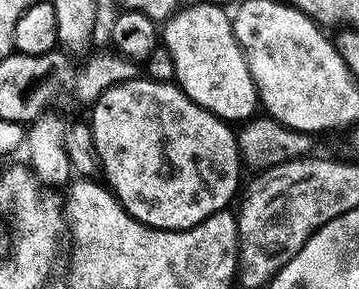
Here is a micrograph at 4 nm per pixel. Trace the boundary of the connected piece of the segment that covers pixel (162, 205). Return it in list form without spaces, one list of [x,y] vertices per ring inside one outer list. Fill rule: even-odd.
[[[138,78],[125,81],[123,84],[115,84],[111,88],[104,90],[94,100],[94,103],[90,105],[89,110],[91,110],[91,120],[89,119],[91,137],[93,138],[93,146],[95,147],[95,155],[99,157],[99,166],[102,175],[107,175],[107,180],[105,179],[106,187],[114,192],[115,197],[119,200],[119,205],[132,218],[139,220],[143,224],[148,224],[150,228],[163,228],[166,232],[176,232],[182,228],[197,226],[205,218],[224,211],[230,205],[227,203],[234,198],[235,191],[239,188],[239,168],[241,169],[236,129],[228,121],[219,119],[218,116],[215,116],[209,110],[205,110],[197,102],[190,100],[183,93],[178,83],[162,84],[156,80]]]

